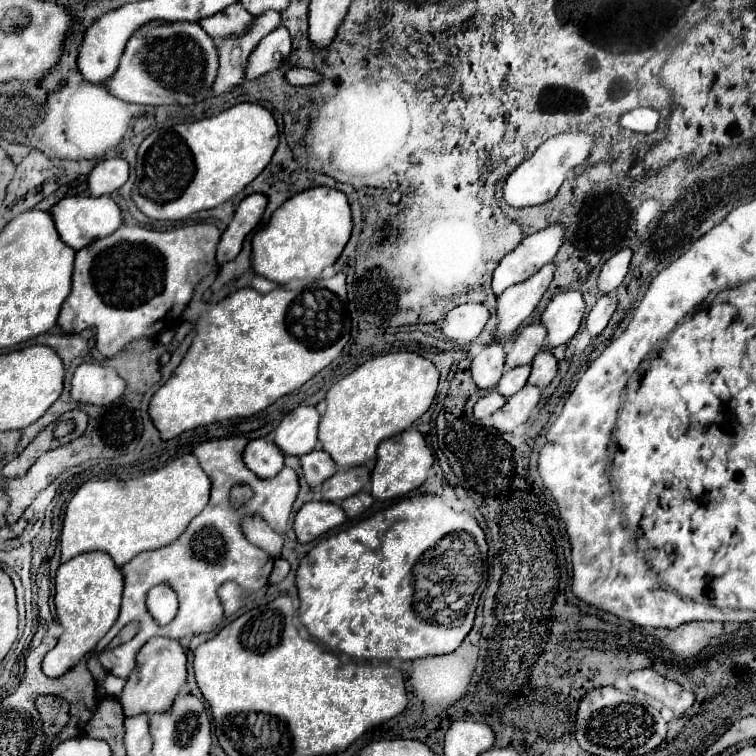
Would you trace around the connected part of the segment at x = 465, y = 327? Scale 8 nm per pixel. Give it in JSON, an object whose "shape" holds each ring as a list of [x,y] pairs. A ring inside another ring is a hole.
{"shape":[[[476,303],[458,305],[446,313],[442,323],[442,333],[452,343],[464,345],[474,341],[480,335],[488,319],[490,319],[490,313],[484,305],[476,305]]]}

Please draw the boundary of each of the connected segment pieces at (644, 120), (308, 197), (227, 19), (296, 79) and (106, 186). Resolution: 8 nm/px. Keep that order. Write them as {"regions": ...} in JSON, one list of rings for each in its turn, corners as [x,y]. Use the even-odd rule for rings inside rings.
{"regions":[[[[650,107],[632,109],[620,117],[620,125],[636,133],[652,133],[658,125],[658,111]]],[[[312,187],[288,199],[274,211],[270,223],[252,239],[252,267],[274,283],[314,279],[324,267],[334,265],[352,233],[352,211],[344,193],[330,187]]],[[[234,3],[234,5],[226,7],[222,13],[202,19],[200,27],[212,39],[224,41],[228,37],[236,37],[236,35],[242,35],[244,31],[248,31],[252,21],[254,21],[254,15],[250,15],[240,3]]],[[[290,69],[286,73],[286,79],[290,85],[318,85],[322,81],[322,75],[310,69]]],[[[104,159],[88,175],[88,191],[94,197],[110,195],[120,189],[130,177],[130,167],[124,159]]]]}

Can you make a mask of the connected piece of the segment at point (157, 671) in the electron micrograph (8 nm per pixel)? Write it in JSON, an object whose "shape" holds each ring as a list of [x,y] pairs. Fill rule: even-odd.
{"shape":[[[154,637],[150,639],[136,657],[136,667],[126,679],[124,691],[120,695],[120,705],[126,717],[136,715],[154,715],[154,713],[166,713],[170,711],[176,695],[180,693],[182,685],[186,683],[188,671],[186,671],[186,653],[182,645],[168,637]]]}

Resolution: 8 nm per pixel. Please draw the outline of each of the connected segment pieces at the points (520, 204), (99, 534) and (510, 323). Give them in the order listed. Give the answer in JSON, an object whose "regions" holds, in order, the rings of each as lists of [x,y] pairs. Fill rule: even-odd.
{"regions":[[[[576,131],[576,133],[562,133],[562,135],[556,135],[548,141],[544,141],[536,153],[526,159],[524,163],[520,163],[510,175],[508,179],[504,181],[504,187],[502,187],[502,199],[506,201],[506,205],[514,207],[514,209],[524,209],[524,207],[534,207],[534,205],[542,205],[546,201],[550,201],[562,181],[578,167],[578,165],[584,165],[584,161],[588,159],[588,153],[590,153],[590,147],[594,143],[596,137],[592,135],[586,135],[582,131]]],[[[184,455],[166,467],[130,481],[88,481],[66,507],[60,547],[62,563],[86,551],[108,553],[118,567],[134,555],[176,541],[188,523],[206,507],[210,479],[194,455]]],[[[548,263],[536,275],[532,275],[530,279],[526,279],[522,283],[508,287],[498,297],[498,307],[496,307],[498,325],[496,325],[494,341],[510,339],[512,333],[522,325],[522,321],[532,315],[532,311],[536,309],[536,305],[540,303],[542,295],[546,293],[546,289],[552,281],[554,269],[556,269],[556,265]]]]}

